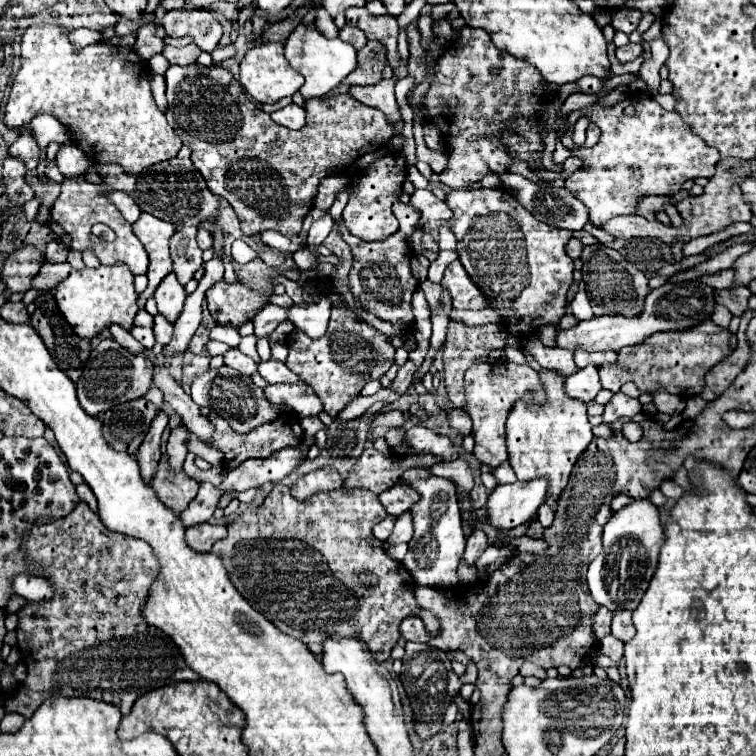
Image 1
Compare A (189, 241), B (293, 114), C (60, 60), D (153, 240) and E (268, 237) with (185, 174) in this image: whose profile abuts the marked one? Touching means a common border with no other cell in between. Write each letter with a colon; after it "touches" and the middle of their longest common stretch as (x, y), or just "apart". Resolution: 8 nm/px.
A: touches (188, 226)
B: apart
C: touches (133, 173)
D: touches (160, 218)
E: apart

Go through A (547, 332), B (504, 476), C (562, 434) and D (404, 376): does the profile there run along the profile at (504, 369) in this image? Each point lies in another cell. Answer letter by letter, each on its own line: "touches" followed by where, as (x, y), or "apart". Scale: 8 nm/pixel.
A: apart
B: touches (500, 465)
C: touches (515, 402)
D: apart

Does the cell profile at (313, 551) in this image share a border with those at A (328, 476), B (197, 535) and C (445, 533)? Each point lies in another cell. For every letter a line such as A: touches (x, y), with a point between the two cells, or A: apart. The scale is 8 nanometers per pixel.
A: touches (312, 495)
B: touches (219, 539)
C: touches (409, 573)

